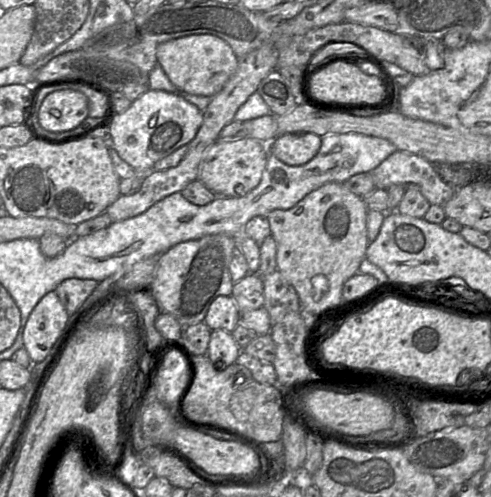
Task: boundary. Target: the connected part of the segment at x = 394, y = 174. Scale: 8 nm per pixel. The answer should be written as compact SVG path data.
M397 150L370 173L377 189L415 185L431 205L444 206L455 194L431 162L407 151Z

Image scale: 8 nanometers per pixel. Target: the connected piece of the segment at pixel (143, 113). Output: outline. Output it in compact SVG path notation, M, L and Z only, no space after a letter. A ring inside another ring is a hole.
M149 88L126 111L113 113L109 126L110 146L137 174L145 174L153 170L158 160L192 141L202 125L203 117L204 113L182 96Z

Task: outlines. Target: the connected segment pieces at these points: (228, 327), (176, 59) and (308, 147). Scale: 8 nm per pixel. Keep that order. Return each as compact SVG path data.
M220 295L209 306L203 322L210 330L232 332L240 323L241 312L232 296Z
M192 34L162 42L157 46L156 57L172 83L194 95L218 93L238 67L238 57L231 46L212 34Z
M304 132L278 135L268 145L269 152L286 165L301 166L316 156L321 142L321 136Z

